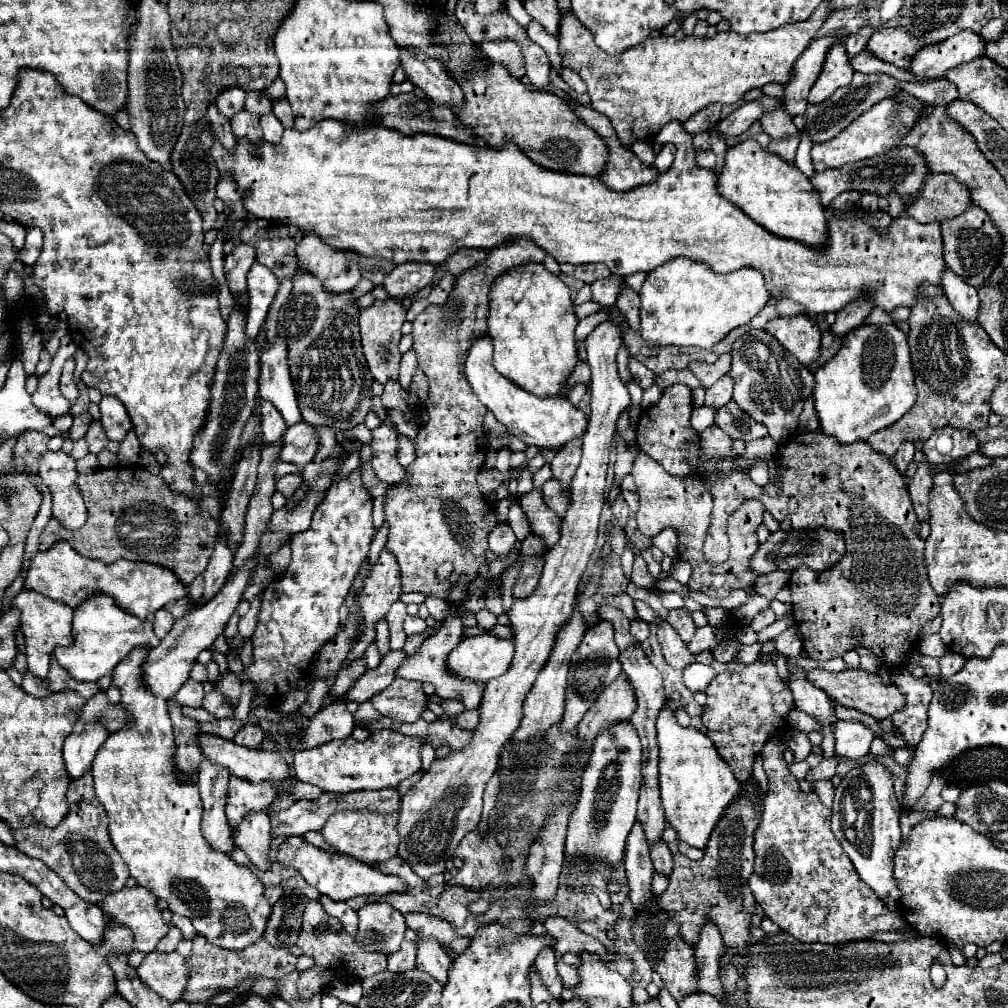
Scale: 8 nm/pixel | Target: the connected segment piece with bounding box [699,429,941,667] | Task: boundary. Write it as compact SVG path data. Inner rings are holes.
M803 429L803 431L797 431L795 435L791 435L789 439L785 439L777 453L775 453L775 473L777 473L777 481L769 481L765 487L759 487L751 481L751 477L743 471L743 469L731 469L729 471L721 471L721 469L713 469L713 471L703 471L699 477L703 479L703 483L707 485L709 493L713 495L713 501L715 501L715 507L713 507L713 513L711 513L711 533L707 535L707 541L703 545L703 555L705 555L705 561L709 563L717 563L721 565L727 557L729 557L729 543L725 539L725 523L727 523L727 517L747 499L757 499L765 505L765 509L777 519L777 521L783 521L785 517L789 517L789 511L787 511L787 499L789 497L797 497L799 501L799 507L797 507L797 513L791 515L791 525L793 529L809 529L809 527L823 527L827 531L835 531L843 537L845 541L845 555L837 561L837 565L833 565L831 569L825 569L825 571L811 571L807 565L799 565L797 569L791 571L791 579L789 579L789 589L791 589L791 605L793 605L793 617L795 617L795 623L799 627L799 631L803 633L803 649L807 651L807 655L815 661L827 661L827 659L833 659L833 657L843 657L847 651L855 649L853 647L853 633L855 631L861 631L863 633L863 641L865 641L865 647L871 649L879 659L883 659L883 665L887 667L897 667L897 659L899 655L907 653L907 651L913 651L919 643L919 631L921 631L921 625L933 617L939 615L939 595L931 589L929 581L927 581L927 569L925 569L925 561L923 561L923 547L925 547L925 541L921 541L921 537L917 535L919 533L919 521L917 521L917 515L913 511L913 505L911 505L911 499L909 499L909 491L907 491L907 485L905 485L905 477L895 469L895 463L889 461L883 453L877 453L875 449L871 449L871 445L867 441L855 441L851 445L841 445L835 437L831 435L825 435L821 433L821 429L815 429L815 431L809 431L809 429Z

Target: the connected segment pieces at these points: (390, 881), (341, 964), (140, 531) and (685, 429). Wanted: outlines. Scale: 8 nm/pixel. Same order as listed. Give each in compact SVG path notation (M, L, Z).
M291 835L277 849L277 863L281 867L297 871L309 885L313 885L321 895L331 897L333 901L347 901L357 895L387 895L391 891L405 891L405 885L395 875L383 875L375 867L337 851L323 851L303 837Z
M309 901L305 907L297 947L303 951L303 955L315 961L315 967L303 971L297 981L297 995L301 1001L309 1001L313 995L321 993L323 989L329 989L335 979L349 977L361 981L387 969L387 957L381 953L369 953L359 943L355 943L355 939L343 929L343 925L323 911L319 901Z
M113 467L81 475L79 489L89 509L87 525L83 525L81 531L71 533L51 519L41 533L39 547L47 549L53 541L65 539L83 557L99 559L103 563L131 559L163 565L167 569L175 569L177 577L189 585L207 567L221 507L221 493L207 485L207 475L201 469L193 469L193 481L201 487L199 499L175 493L161 473L151 473L143 467Z
M675 383L667 387L661 395L661 399L643 409L639 423L637 423L637 445L643 453L653 457L657 463L665 467L671 475L695 475L699 471L701 459L699 459L699 433L691 427L691 389L687 385Z

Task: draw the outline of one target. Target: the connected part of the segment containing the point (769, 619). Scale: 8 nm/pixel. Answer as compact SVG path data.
M769 607L769 609L765 609L765 611L759 611L759 613L753 617L753 621L751 621L751 629L753 629L755 633L759 633L763 627L771 625L773 621L775 621L775 613L773 613L771 607Z

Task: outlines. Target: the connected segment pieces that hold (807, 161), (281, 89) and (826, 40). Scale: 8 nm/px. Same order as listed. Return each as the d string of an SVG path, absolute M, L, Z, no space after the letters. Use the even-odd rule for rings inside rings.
M803 129L801 133L801 143L799 143L799 149L797 149L797 157L795 157L795 167L799 171L803 171L807 177L811 177L811 173L815 173L813 165L811 165L811 147L813 147L813 141L811 141L811 133L807 129Z
M279 77L273 81L273 85L271 87L267 87L265 91L263 91L269 99L281 99L281 97L285 97L285 85L283 85L283 81L279 81Z
M837 31L833 35L827 35L815 43L811 43L801 57L795 61L789 81L785 83L785 97L783 97L783 109L789 115L801 115L807 107L807 93L811 85L815 83L815 77L819 75L819 69L823 65L823 53L827 53L827 45L835 41L835 37L847 37L849 33Z

